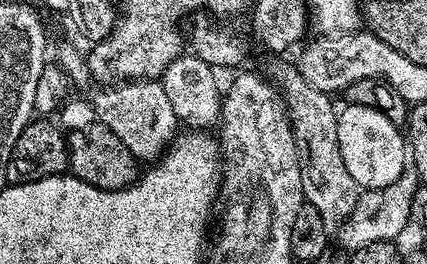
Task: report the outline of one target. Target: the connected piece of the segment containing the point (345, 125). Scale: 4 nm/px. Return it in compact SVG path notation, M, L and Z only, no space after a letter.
M345 105L343 109L338 114L338 148L342 148L346 172L354 176L361 191L394 184L406 169L406 138L401 127L394 125L387 114L369 106Z

